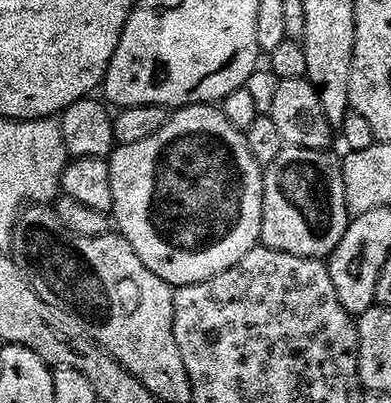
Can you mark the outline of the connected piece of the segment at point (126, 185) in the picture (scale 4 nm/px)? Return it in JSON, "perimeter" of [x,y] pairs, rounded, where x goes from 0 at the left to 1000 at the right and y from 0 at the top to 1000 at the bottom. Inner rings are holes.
{"perimeter":[[[542,258],[458,268],[425,310],[368,352],[294,365],[276,390],[286,432],[289,553],[348,620],[358,650],[448,717],[532,700],[573,670],[593,670],[670,593],[673,409],[645,392],[627,335]]]}

